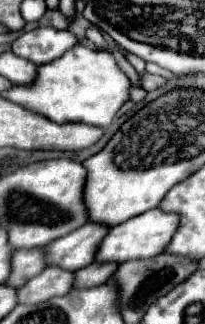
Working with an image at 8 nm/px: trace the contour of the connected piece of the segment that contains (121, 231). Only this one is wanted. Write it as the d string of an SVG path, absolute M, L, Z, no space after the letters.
M150 209L148 213L136 215L128 219L126 223L110 227L108 235L102 239L102 243L96 249L96 261L98 263L126 263L132 259L148 259L148 257L160 255L164 247L168 245L168 241L172 239L176 227L178 227L176 215L162 213L160 209Z

